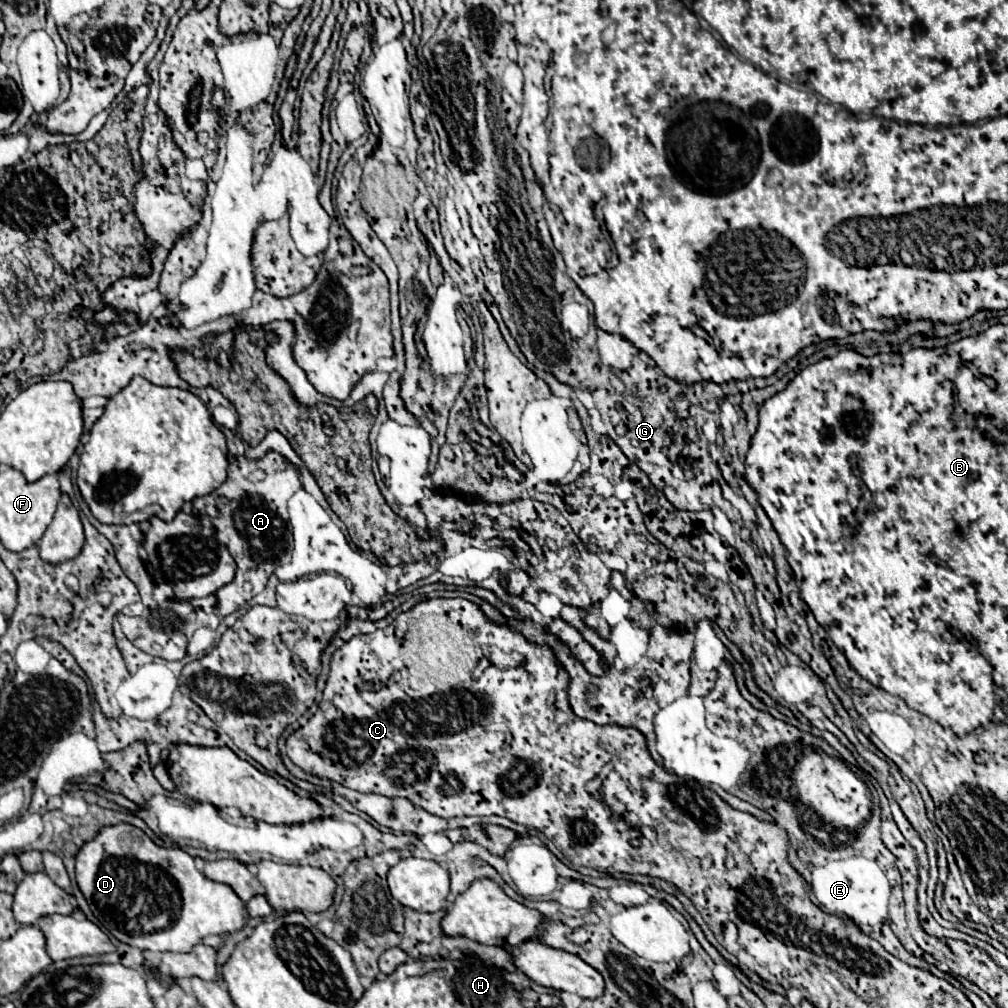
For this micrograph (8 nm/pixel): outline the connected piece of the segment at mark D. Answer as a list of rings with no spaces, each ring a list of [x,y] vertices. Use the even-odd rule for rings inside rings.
[[[115,824],[115,826],[105,826],[103,830],[99,830],[99,834],[95,834],[95,838],[91,842],[85,842],[81,846],[81,850],[77,852],[75,856],[75,878],[77,878],[77,884],[79,884],[79,890],[83,892],[91,912],[95,914],[95,918],[123,944],[129,944],[129,946],[135,946],[139,950],[157,950],[157,952],[189,952],[195,944],[199,944],[201,938],[209,936],[209,934],[231,934],[231,932],[237,932],[243,928],[245,924],[245,918],[247,918],[247,910],[245,910],[245,904],[243,900],[233,892],[233,888],[229,888],[227,884],[221,884],[221,882],[213,882],[209,878],[205,878],[197,868],[195,868],[195,862],[193,858],[183,852],[181,848],[165,848],[165,846],[157,846],[141,828],[137,826],[131,826],[131,824]]]

